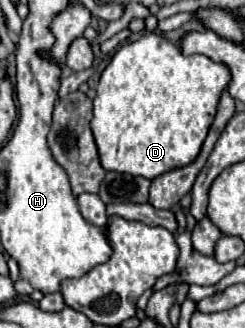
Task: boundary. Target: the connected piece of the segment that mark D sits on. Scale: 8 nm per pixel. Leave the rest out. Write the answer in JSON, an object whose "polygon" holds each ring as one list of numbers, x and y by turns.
{"polygon":[[145,33,133,43,123,45,101,73,97,95,93,99,95,117,91,121,101,165,105,171,139,175,155,179,167,171,193,163,201,151,207,131,213,123,221,91,229,85,229,69,205,55,183,55,177,43,157,33]]}

